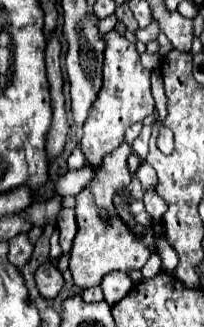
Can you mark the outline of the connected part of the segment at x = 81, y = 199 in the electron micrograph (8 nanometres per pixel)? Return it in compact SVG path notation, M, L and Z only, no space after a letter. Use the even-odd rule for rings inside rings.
M123 142L113 154L105 156L101 168L97 170L97 178L77 194L77 236L73 240L71 258L69 258L69 270L73 276L73 282L77 288L85 290L91 286L99 286L103 276L119 270L119 272L131 272L141 270L143 264L149 260L151 252L141 242L139 236L131 232L131 228L117 216L113 206L113 196L119 188L129 184L129 170L127 170L127 158L131 154L131 146Z

